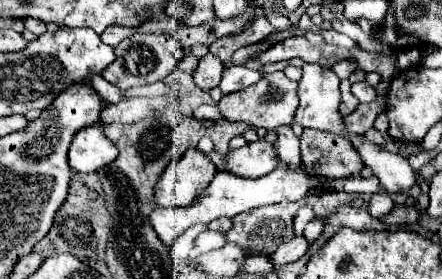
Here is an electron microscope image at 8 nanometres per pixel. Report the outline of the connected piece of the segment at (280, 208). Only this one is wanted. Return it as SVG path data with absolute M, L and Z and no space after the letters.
M276 203L232 217L228 241L242 245L246 255L274 253L278 245L294 237L294 215L300 203Z

